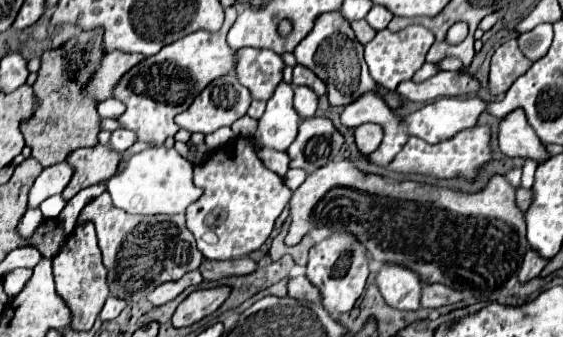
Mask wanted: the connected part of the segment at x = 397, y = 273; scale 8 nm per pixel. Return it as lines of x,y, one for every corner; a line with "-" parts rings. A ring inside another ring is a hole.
383,263
375,283
385,301
395,309
419,309
421,279
415,271
399,263

